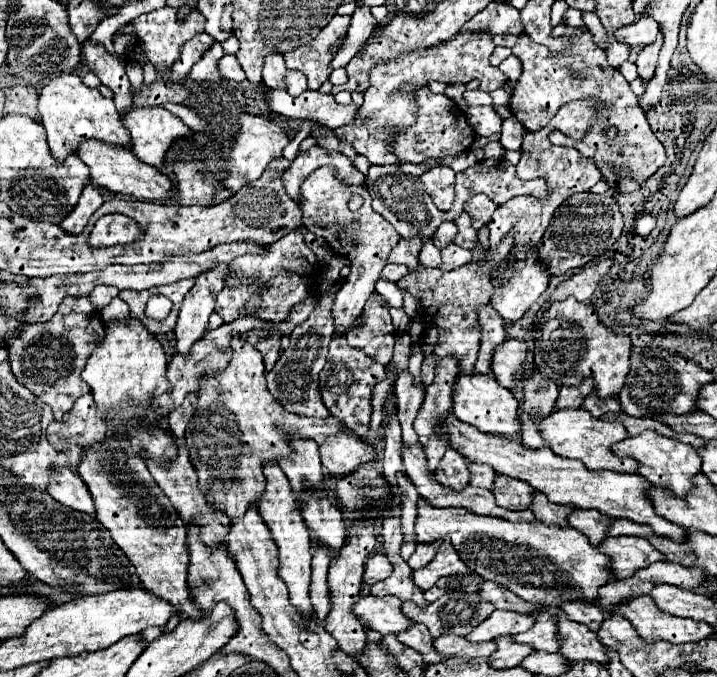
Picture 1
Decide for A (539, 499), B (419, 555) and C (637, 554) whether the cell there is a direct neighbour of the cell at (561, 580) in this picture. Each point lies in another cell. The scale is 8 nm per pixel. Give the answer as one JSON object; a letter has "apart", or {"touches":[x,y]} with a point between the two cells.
{"A":{"touches":[551,523]},"B":{"touches":[428,542]},"C":{"touches":[608,559]}}

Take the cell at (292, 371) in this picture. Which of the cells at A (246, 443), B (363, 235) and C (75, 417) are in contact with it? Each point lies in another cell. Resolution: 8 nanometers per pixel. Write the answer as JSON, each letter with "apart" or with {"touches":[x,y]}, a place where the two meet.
{"A":{"touches":[284,408]},"B":{"touches":[333,322]},"C":"apart"}

